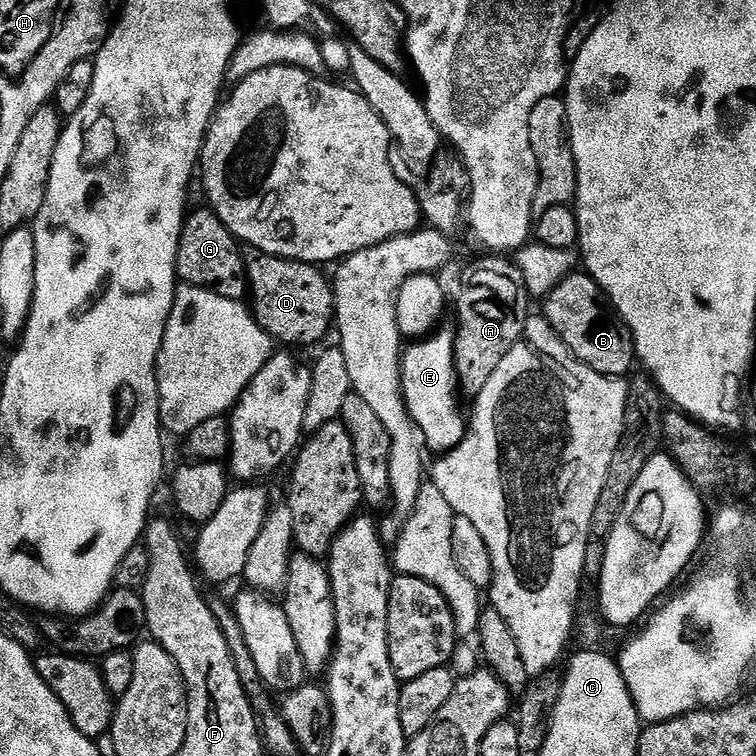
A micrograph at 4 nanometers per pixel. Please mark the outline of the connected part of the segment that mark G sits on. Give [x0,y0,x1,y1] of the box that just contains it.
[176,206,249,301]

